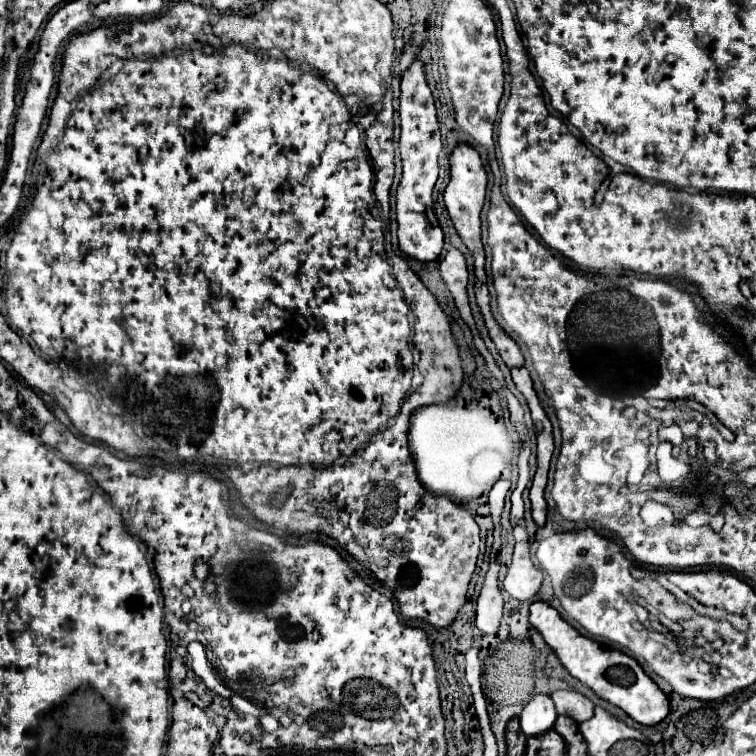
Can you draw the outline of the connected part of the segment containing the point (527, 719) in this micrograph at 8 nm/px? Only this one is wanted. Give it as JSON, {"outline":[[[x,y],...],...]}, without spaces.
{"outline":[[[546,694],[534,696],[520,714],[520,728],[526,736],[540,736],[552,730],[558,714],[554,710],[552,698]]]}

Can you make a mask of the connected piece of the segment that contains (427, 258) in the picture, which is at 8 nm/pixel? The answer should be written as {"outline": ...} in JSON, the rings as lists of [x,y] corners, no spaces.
{"outline":[[[416,60],[404,74],[402,74],[402,96],[400,96],[400,154],[404,164],[404,174],[396,192],[396,218],[398,218],[398,244],[400,250],[418,262],[432,262],[438,258],[444,238],[440,226],[432,226],[426,218],[426,210],[432,208],[432,188],[438,180],[438,154],[442,150],[442,136],[436,120],[436,108],[432,92],[424,78],[422,62]]]}

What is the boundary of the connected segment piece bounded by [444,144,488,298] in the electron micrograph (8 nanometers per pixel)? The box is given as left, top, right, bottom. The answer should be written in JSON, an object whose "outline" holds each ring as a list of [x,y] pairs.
{"outline":[[[458,144],[456,150],[450,156],[450,182],[444,190],[444,204],[450,214],[450,220],[454,222],[456,232],[460,234],[462,242],[470,250],[474,258],[474,276],[476,276],[476,296],[488,298],[486,292],[486,272],[484,272],[484,248],[480,242],[480,210],[484,204],[486,194],[486,172],[480,162],[480,156],[476,150],[472,150],[466,144]]]}

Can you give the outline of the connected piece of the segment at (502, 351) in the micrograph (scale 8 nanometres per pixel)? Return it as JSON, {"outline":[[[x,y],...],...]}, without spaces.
{"outline":[[[484,320],[486,322],[486,328],[488,328],[488,334],[492,338],[492,342],[496,344],[498,348],[498,354],[500,358],[504,360],[504,364],[512,370],[512,368],[522,368],[524,366],[524,358],[516,346],[516,342],[496,324],[496,320]]]}

